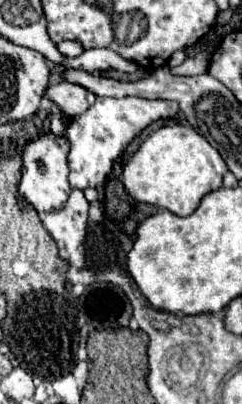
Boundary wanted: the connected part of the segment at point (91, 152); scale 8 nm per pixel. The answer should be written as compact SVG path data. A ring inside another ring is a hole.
M96 97L96 103L82 115L74 117L66 129L66 137L72 145L68 155L70 165L70 185L76 189L96 187L112 171L114 161L124 153L130 141L140 135L150 123L158 119L170 119L178 115L176 101L150 101L142 97Z

